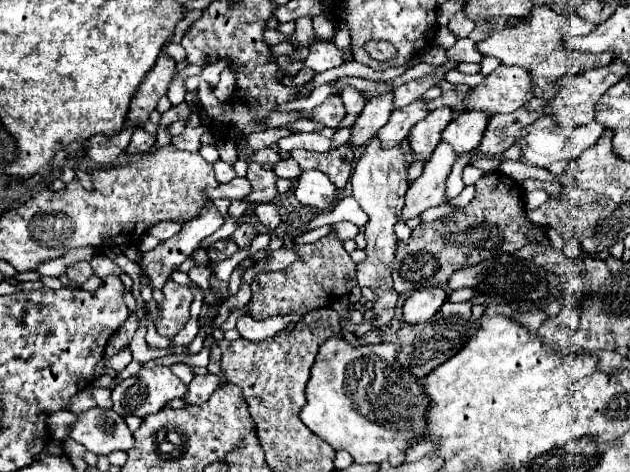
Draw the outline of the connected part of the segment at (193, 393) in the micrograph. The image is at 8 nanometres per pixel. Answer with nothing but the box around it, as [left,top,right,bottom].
[184,373,220,405]

